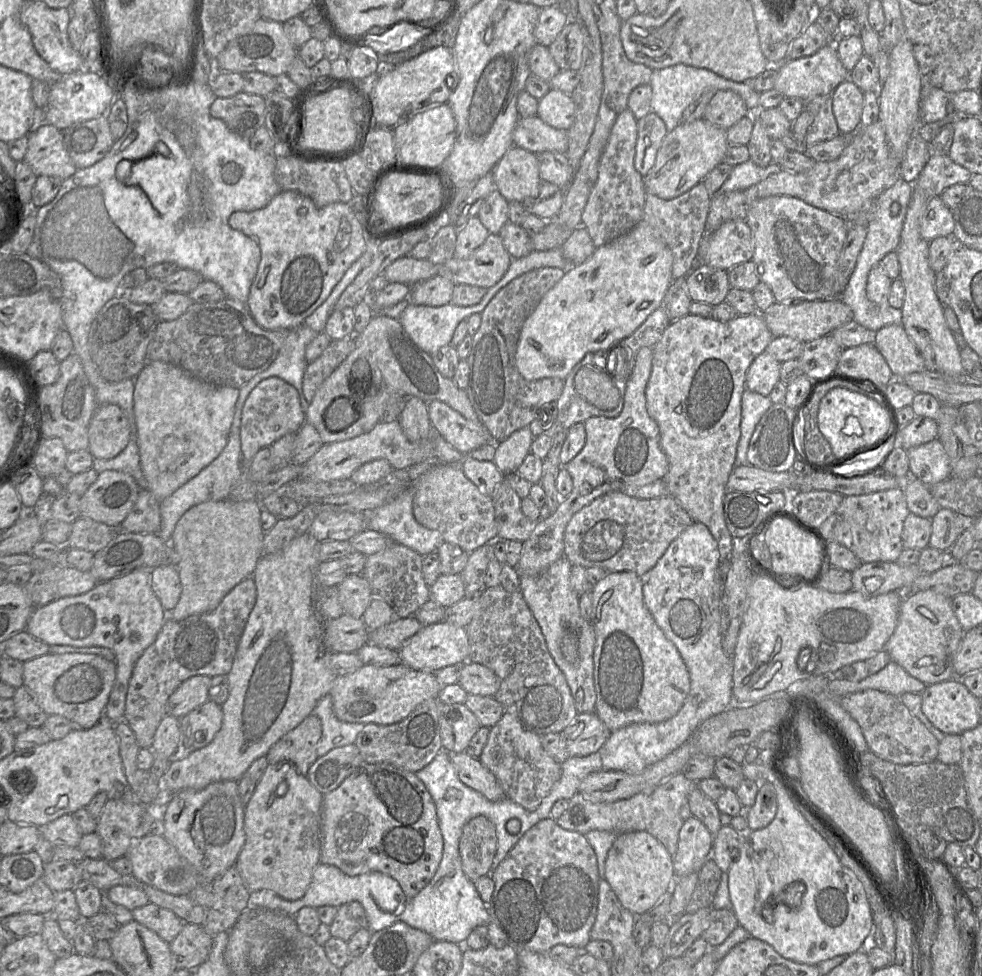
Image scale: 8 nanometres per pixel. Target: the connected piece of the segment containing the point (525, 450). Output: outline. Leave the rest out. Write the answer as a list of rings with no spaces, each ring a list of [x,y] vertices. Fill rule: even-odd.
[[[529,427],[514,431],[502,442],[496,442],[493,462],[505,476],[518,470],[525,457],[531,452],[534,439]]]

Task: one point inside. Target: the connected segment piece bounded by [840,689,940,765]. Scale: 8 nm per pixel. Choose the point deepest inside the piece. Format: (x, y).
(891, 732)

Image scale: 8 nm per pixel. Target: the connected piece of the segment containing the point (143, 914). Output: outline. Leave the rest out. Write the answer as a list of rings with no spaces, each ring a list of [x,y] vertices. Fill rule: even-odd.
[[[149,902],[132,910],[133,920],[154,931],[165,942],[172,942],[184,926],[173,911]]]

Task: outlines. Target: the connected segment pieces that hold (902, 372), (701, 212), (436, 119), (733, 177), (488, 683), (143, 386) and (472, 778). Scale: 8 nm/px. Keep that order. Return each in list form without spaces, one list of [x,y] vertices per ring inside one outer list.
[[[892,324],[880,328],[876,332],[874,345],[896,378],[927,370],[924,358],[902,325]]]
[[[703,182],[696,184],[684,194],[669,200],[646,193],[642,221],[646,221],[653,227],[671,250],[673,280],[686,276],[696,265],[698,247],[704,234],[710,198],[711,195]]]
[[[447,103],[416,112],[411,118],[392,128],[397,163],[413,163],[426,167],[441,166],[449,156],[456,138],[456,121]]]
[[[748,160],[744,163],[733,166],[728,179],[722,184],[717,192],[728,193],[745,190],[781,170],[781,166],[774,162],[771,162],[766,167],[761,167],[753,161]]]
[[[466,661],[457,682],[468,694],[494,697],[500,687],[497,675],[488,667]]]
[[[163,361],[147,362],[135,378],[134,413],[146,489],[161,502],[208,466],[226,446],[239,389],[202,381]]]
[[[465,752],[451,753],[450,758],[460,780],[466,786],[490,801],[499,801],[506,797],[497,778],[478,758],[471,757]]]

